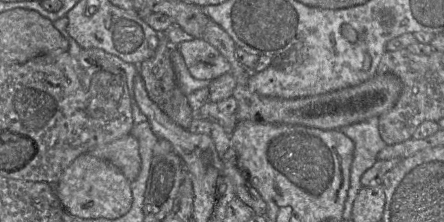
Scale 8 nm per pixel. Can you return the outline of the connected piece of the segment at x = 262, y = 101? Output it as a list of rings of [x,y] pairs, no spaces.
[[[209,19],[205,28],[203,39],[209,44],[211,44],[212,46],[214,46],[231,65],[230,73],[232,74],[232,76],[236,81],[236,85],[232,96],[237,101],[237,110],[236,110],[237,122],[243,120],[250,120],[250,121],[258,121],[258,122],[270,123],[270,124],[300,125],[300,126],[318,128],[322,130],[339,130],[344,126],[362,122],[372,117],[379,117],[381,114],[387,112],[395,105],[401,94],[402,83],[400,79],[393,74],[383,73],[383,74],[376,74],[369,80],[359,85],[351,86],[344,89],[340,89],[320,95],[315,95],[315,96],[301,97],[295,99],[282,99],[276,97],[262,96],[250,90],[249,83],[248,83],[249,76],[252,72],[255,71],[247,70],[239,62],[236,56],[237,46],[233,41],[233,39],[227,34],[225,30],[223,30],[216,22]]]

